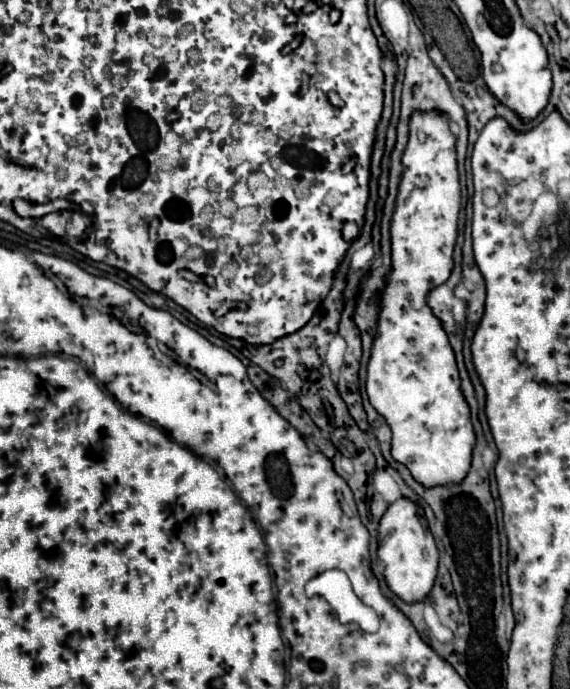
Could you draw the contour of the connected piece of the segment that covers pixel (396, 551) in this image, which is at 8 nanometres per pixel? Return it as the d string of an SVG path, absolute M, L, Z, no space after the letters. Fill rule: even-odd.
M407 497L393 501L379 521L379 559L385 565L387 585L403 601L423 601L433 589L437 577L437 545L419 507Z

